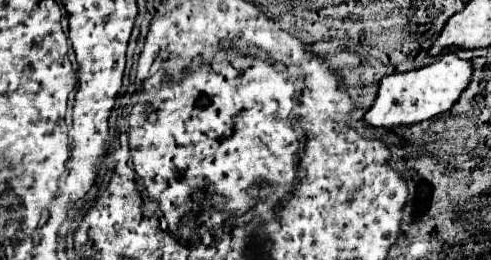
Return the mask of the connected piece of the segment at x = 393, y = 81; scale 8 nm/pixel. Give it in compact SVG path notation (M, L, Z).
M447 53L439 61L415 71L387 75L379 83L375 103L365 113L365 123L391 129L431 119L451 109L451 105L459 99L461 91L467 87L469 79L471 79L471 63L455 57L453 53Z

